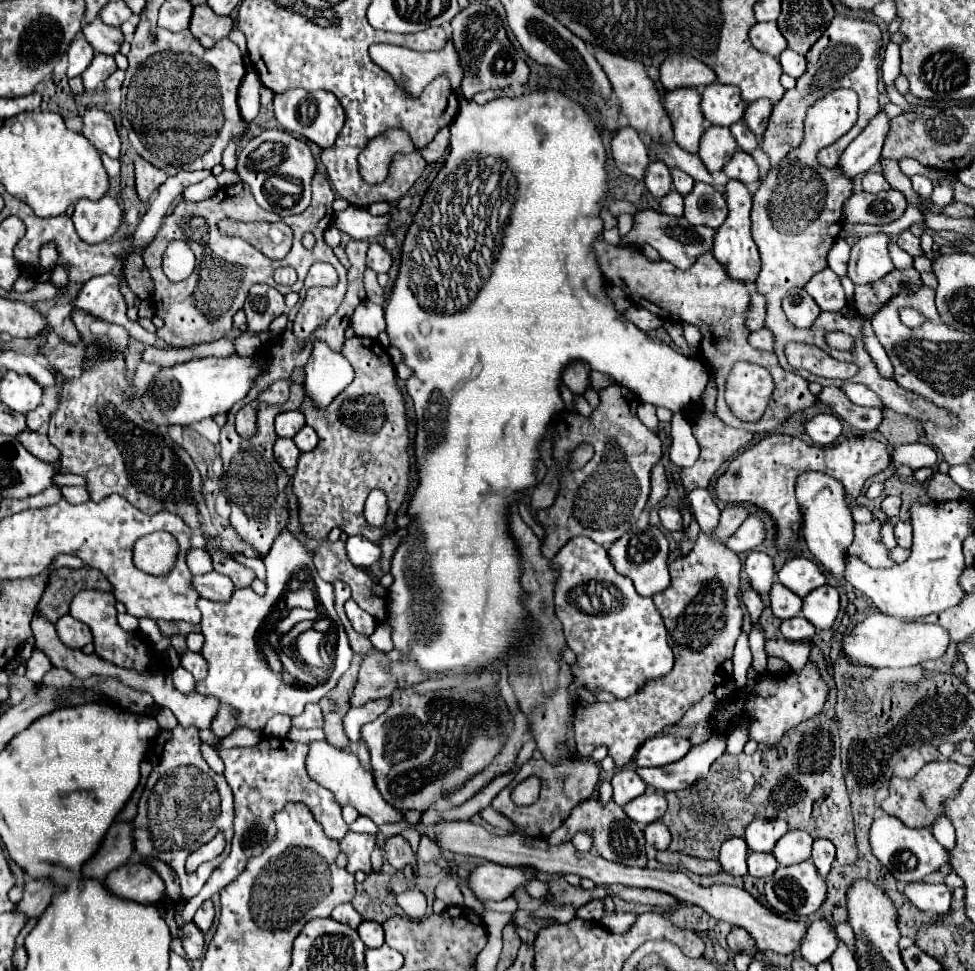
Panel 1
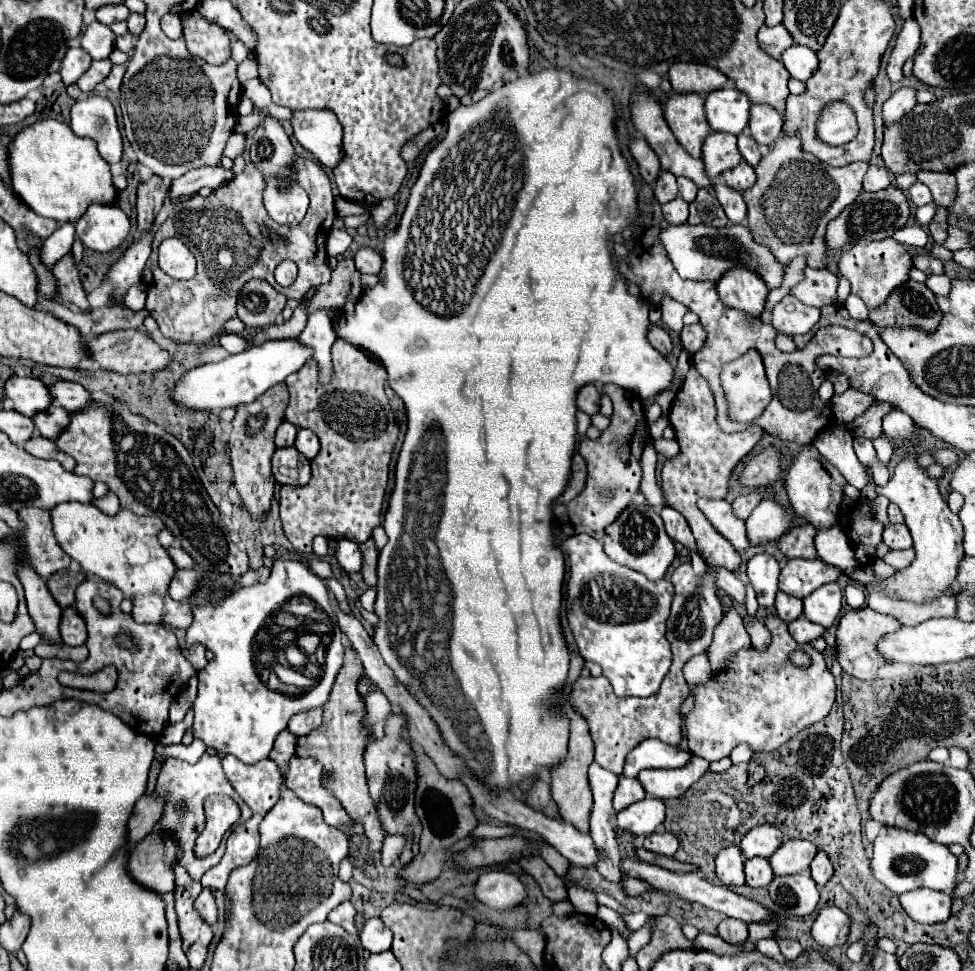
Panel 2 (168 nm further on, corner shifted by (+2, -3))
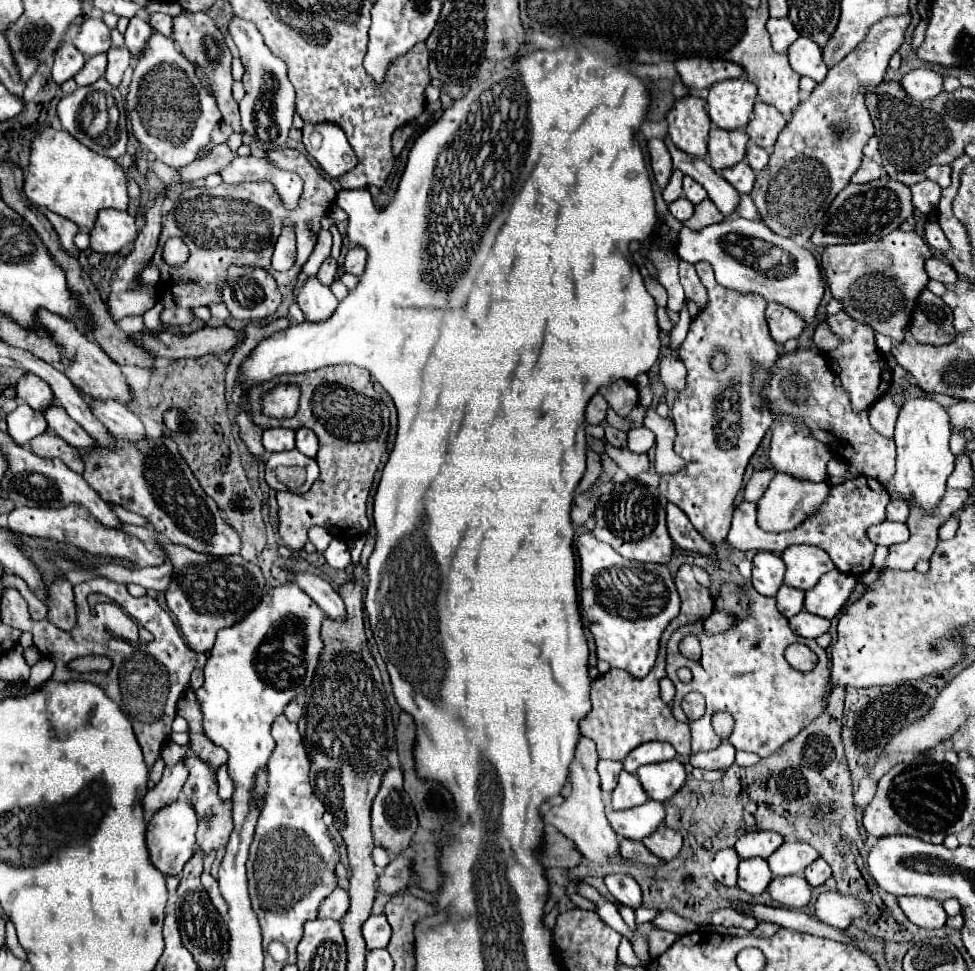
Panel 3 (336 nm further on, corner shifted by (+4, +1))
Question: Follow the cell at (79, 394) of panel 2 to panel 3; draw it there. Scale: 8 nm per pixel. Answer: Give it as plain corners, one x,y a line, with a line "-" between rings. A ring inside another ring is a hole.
92,398
92,414
116,436
126,440
142,440
146,438
142,422
120,402
116,400
100,400

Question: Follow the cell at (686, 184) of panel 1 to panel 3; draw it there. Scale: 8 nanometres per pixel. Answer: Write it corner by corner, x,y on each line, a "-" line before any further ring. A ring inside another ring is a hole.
684,176
684,196
686,196
692,204
698,204
698,202
702,202
708,194
706,194
706,190
704,190
698,182
694,182
690,176

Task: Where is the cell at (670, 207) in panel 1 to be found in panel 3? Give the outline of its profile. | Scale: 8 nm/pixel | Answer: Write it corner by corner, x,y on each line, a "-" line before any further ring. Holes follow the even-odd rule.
678,198
678,200
674,200
672,204
668,204
668,210
670,210
670,214
672,214
676,220
684,222
684,220
688,220
688,218
692,216
694,204
688,202
686,198

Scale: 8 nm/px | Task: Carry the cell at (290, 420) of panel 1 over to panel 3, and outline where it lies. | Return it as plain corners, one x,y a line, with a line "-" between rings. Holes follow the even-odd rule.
268,428
264,430
264,448
268,452
284,452
294,448
294,430

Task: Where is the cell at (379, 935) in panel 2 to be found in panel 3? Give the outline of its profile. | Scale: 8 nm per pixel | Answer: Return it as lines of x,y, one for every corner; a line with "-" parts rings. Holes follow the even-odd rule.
384,914
380,916
370,916
364,924
362,924
362,936
366,940
366,948
374,950
374,948
386,948
390,942
390,924
386,920

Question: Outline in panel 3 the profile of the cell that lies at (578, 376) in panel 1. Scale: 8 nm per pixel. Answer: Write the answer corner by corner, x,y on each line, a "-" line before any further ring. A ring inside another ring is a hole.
594,394
592,400
586,406
586,422
600,424
604,420
604,416
606,416
606,408
608,408
606,400
600,394

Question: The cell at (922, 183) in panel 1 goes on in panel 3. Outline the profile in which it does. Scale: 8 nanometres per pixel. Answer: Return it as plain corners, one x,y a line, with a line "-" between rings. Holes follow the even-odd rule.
924,180
924,182
910,186
910,190
912,190
912,202
922,214
930,214
936,210
936,204
938,204
940,192
942,192
942,188
938,184

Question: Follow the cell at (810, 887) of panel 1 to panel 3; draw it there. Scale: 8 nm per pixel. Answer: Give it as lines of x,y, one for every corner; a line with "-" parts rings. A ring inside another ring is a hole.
776,876
768,884
768,892
774,902
784,908
804,908
810,902
812,886
806,882
804,876

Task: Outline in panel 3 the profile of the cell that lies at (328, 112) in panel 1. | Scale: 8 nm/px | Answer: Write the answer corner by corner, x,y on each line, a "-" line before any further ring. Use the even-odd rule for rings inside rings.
304,124
302,144
306,152
320,164
320,168
332,178
340,178
344,172
356,166
356,156
338,124

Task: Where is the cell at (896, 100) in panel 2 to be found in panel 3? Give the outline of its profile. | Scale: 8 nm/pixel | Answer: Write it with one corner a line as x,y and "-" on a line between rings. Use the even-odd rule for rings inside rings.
926,68
912,70
902,78
902,88
914,100
934,98
942,92
942,74

